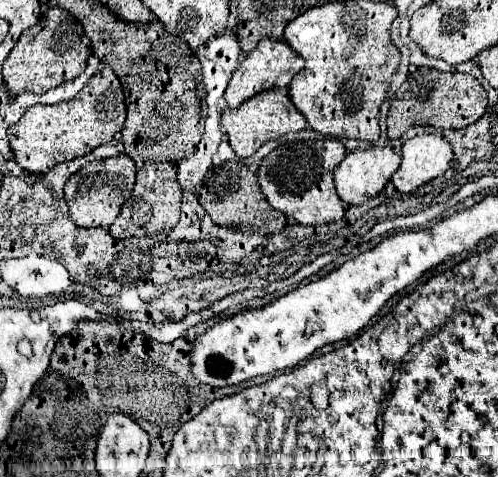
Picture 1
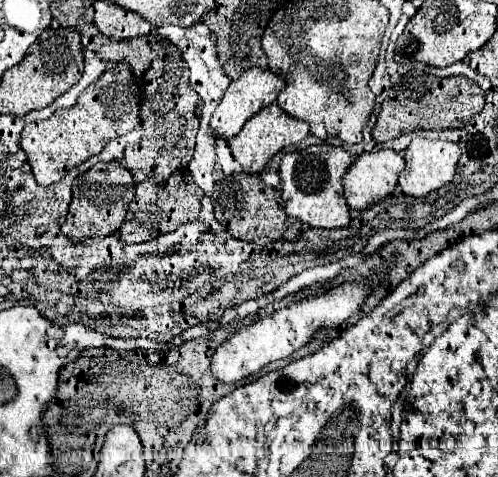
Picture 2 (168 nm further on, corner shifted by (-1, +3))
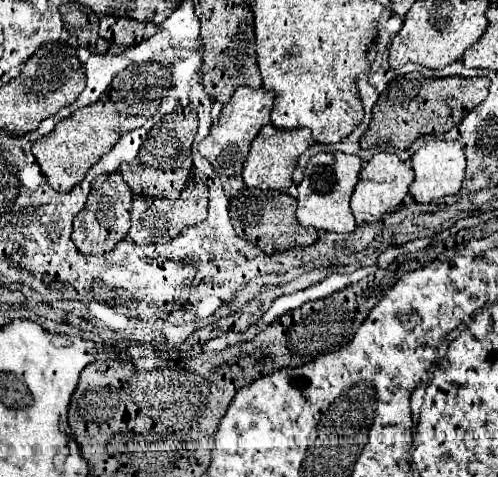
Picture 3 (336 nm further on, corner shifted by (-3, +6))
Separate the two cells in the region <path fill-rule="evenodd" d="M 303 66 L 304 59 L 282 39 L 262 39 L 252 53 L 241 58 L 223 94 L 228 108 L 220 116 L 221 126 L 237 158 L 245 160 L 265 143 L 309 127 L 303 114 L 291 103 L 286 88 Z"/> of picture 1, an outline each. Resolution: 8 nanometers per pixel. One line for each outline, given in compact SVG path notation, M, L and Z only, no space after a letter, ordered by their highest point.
M262 39L252 53L241 58L237 70L232 73L233 76L223 94L228 109L236 110L241 103L248 102L255 95L264 94L264 91L286 88L303 66L304 59L294 53L284 40Z
M287 88L264 91L264 94L255 95L248 102L241 103L236 110L228 108L220 116L221 126L227 133L229 145L237 158L245 160L269 141L277 140L286 133L298 132L308 128L308 123L287 95Z

